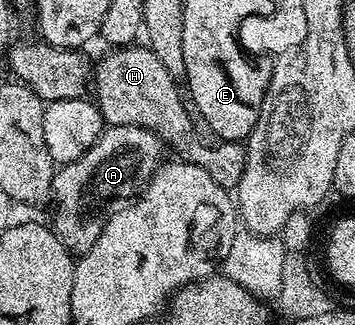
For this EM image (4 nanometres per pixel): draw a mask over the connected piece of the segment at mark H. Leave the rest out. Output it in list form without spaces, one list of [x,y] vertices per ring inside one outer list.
[[[129,45],[122,48],[113,48],[107,53],[108,55],[104,56],[100,61],[99,59],[97,60],[93,68],[92,82],[94,102],[105,124],[113,127],[145,128],[147,131],[152,131],[163,140],[165,146],[171,152],[173,150],[177,154],[175,156],[179,162],[198,165],[200,169],[206,170],[206,173],[209,173],[210,177],[218,185],[222,185],[224,190],[235,190],[235,187],[241,181],[241,170],[244,167],[243,144],[237,140],[221,140],[220,142],[213,143],[214,145],[206,147],[194,136],[193,116],[187,104],[185,103],[184,105],[182,101],[182,97],[178,91],[179,84],[177,80],[170,77],[170,73],[167,72],[165,65],[162,64],[162,61],[147,46]]]

